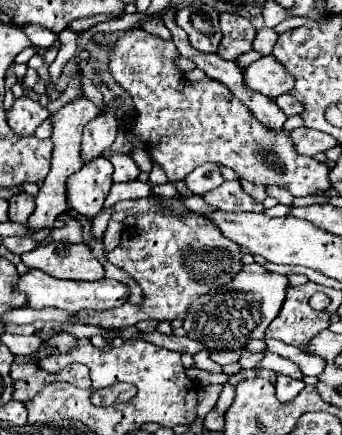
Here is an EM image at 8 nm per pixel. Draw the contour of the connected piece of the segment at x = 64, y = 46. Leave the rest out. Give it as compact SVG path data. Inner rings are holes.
M66 29L64 32L60 33L59 40L61 41L61 48L59 49L55 60L49 66L49 83L52 84L56 83L66 63L77 53L76 40L78 33L65 31L71 30Z

